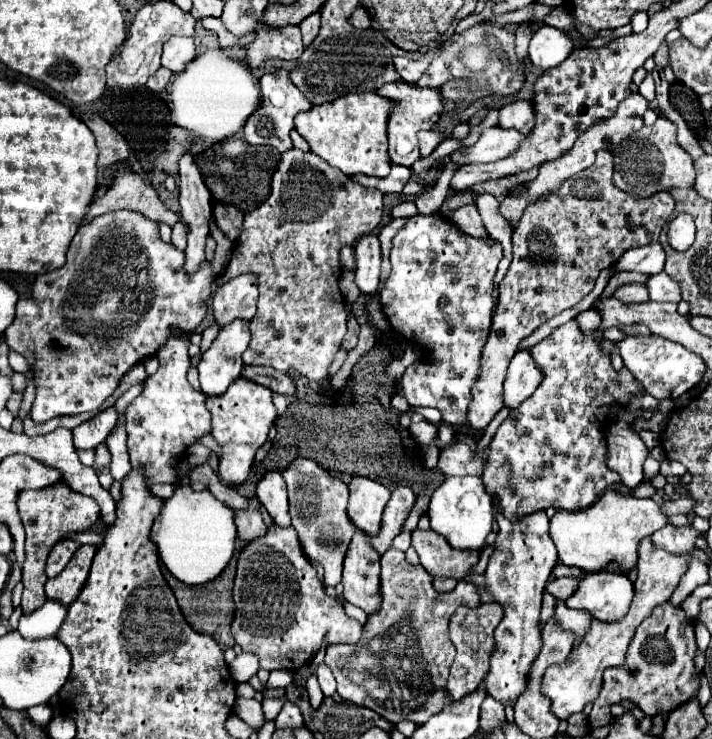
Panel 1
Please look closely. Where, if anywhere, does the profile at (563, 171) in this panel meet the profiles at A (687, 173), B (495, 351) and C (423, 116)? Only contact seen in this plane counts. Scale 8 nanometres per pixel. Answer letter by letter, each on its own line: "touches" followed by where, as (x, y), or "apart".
A: touches (627, 137)
B: touches (543, 195)
C: apart

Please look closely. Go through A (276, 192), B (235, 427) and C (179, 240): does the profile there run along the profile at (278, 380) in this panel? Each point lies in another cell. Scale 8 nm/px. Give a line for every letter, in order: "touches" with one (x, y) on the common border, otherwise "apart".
A: touches (266, 365)
B: touches (257, 383)
C: apart

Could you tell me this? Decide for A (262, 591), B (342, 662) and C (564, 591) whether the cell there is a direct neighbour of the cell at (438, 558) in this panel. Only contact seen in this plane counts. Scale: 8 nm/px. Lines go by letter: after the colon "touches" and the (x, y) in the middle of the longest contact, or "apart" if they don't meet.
A: apart
B: touches (425, 569)
C: apart

